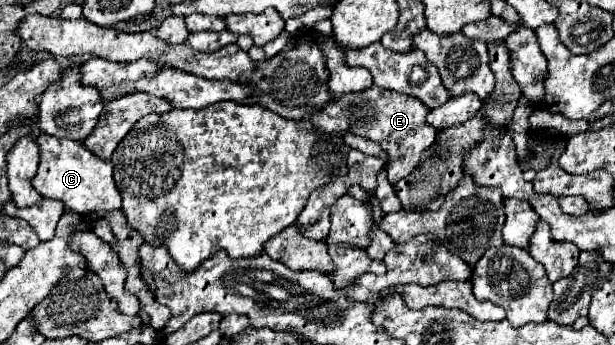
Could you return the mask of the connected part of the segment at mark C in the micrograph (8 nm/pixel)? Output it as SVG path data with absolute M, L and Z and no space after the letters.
M40 134L36 138L36 144L40 148L38 172L32 178L32 186L36 192L40 192L44 198L60 200L72 212L78 212L78 214L96 212L98 218L102 218L110 210L120 208L122 198L112 180L110 162L96 158L82 142L76 142L76 140L58 140L58 138Z

